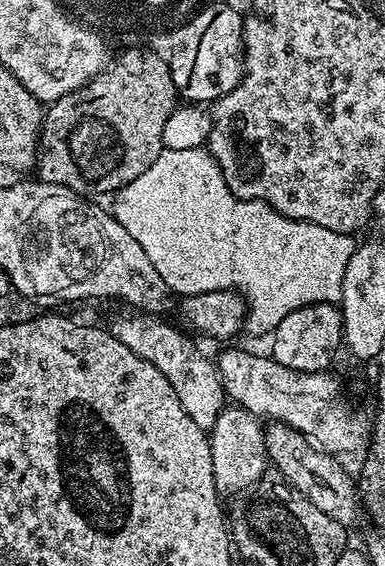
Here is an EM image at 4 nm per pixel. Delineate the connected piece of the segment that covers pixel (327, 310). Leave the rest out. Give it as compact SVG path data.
M313 303L301 305L301 309L293 309L270 332L270 358L277 360L285 369L293 369L301 373L317 373L327 371L335 359L335 350L343 343L343 313L334 303Z

